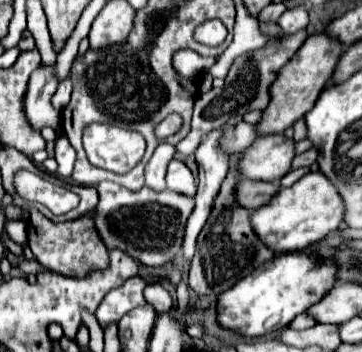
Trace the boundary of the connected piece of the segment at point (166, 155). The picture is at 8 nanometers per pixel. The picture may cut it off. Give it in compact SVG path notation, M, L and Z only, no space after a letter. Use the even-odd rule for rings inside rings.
M161 143L153 157L151 163L147 163L145 169L145 185L155 189L155 191L163 191L165 189L165 173L167 173L167 165L175 155L175 147L169 143Z

